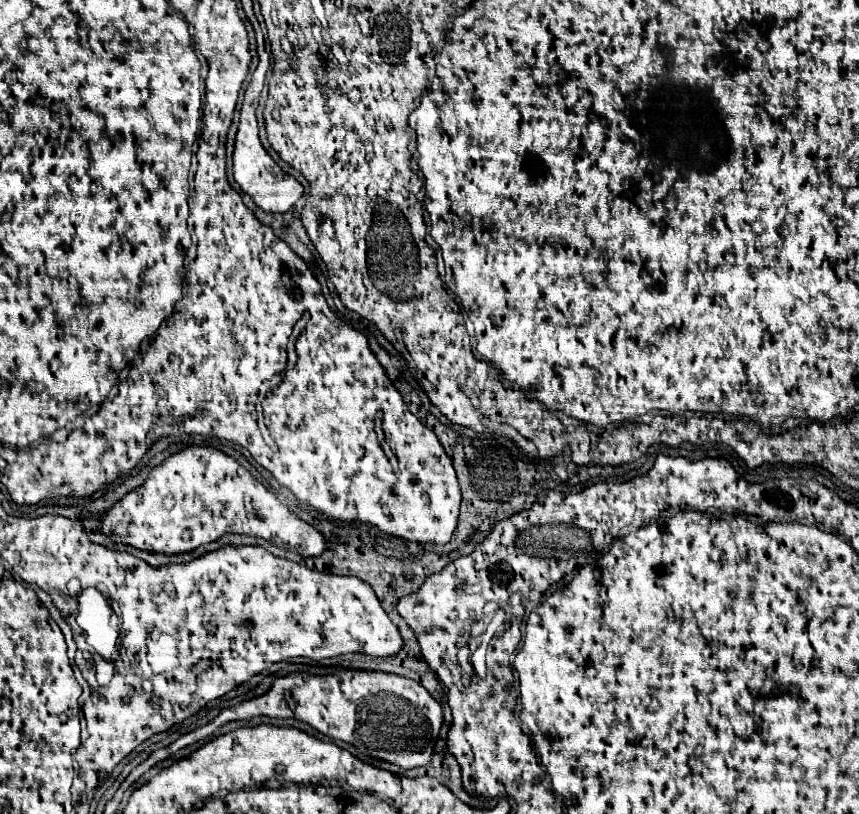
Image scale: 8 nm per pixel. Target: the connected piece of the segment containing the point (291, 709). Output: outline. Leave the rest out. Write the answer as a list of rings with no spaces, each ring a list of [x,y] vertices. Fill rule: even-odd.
[[[340,670],[340,676],[316,676],[308,672],[292,672],[284,678],[276,678],[266,694],[226,708],[206,726],[182,734],[168,746],[168,750],[176,754],[184,746],[198,742],[204,736],[212,736],[230,720],[250,720],[254,716],[298,718],[334,740],[354,744],[362,754],[402,766],[404,770],[426,766],[430,762],[434,742],[438,740],[438,732],[444,722],[440,702],[434,700],[420,682],[398,674]]]

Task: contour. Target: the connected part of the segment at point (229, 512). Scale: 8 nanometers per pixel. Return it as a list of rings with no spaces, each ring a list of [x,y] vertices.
[[[190,446],[156,466],[140,488],[102,516],[100,528],[116,534],[122,544],[164,554],[190,552],[226,532],[260,536],[282,548],[304,548],[304,556],[324,550],[324,538],[316,528],[290,512],[234,458],[210,446]]]

